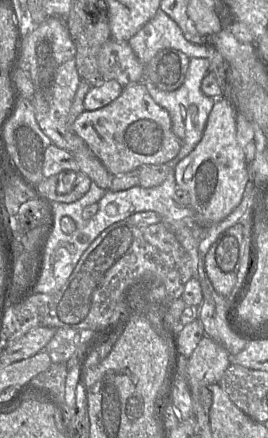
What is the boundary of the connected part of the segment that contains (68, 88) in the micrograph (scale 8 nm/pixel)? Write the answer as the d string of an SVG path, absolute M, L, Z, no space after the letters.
M48 17L41 24L30 26L24 34L20 67L31 76L34 85L31 103L35 117L51 142L70 153L87 146L83 139L67 128L67 117L81 78L76 67L76 47L64 18Z

